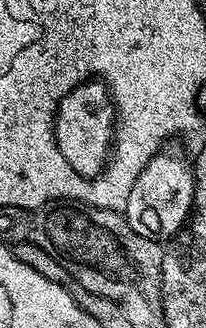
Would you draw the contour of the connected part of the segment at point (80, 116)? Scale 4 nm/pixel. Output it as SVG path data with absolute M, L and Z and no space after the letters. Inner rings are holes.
M89 79L66 94L56 108L54 128L56 145L75 173L81 173L84 177L96 177L104 172L114 148L116 128L116 107L104 82Z

